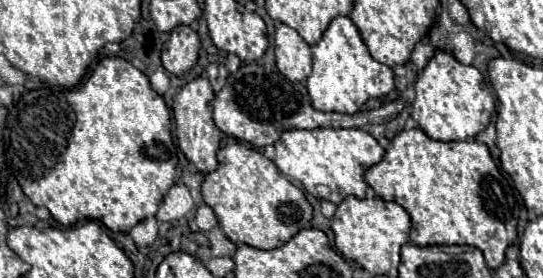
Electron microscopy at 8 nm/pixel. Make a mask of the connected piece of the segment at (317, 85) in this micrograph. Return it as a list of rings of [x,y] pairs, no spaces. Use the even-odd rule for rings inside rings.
[[[335,17],[311,51],[313,71],[307,79],[307,91],[317,111],[353,115],[369,99],[379,99],[393,91],[393,71],[369,55],[357,27],[349,17]]]

